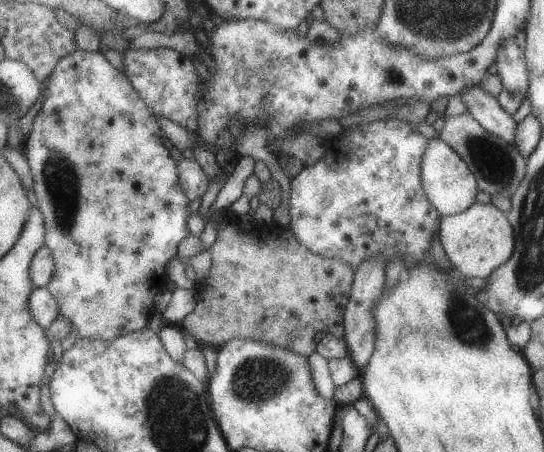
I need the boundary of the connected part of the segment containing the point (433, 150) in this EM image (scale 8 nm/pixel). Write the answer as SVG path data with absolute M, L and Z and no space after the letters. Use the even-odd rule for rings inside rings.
M434 138L429 140L421 160L421 184L426 199L431 202L441 216L455 215L468 210L476 203L478 193L477 178L461 159L443 140Z

